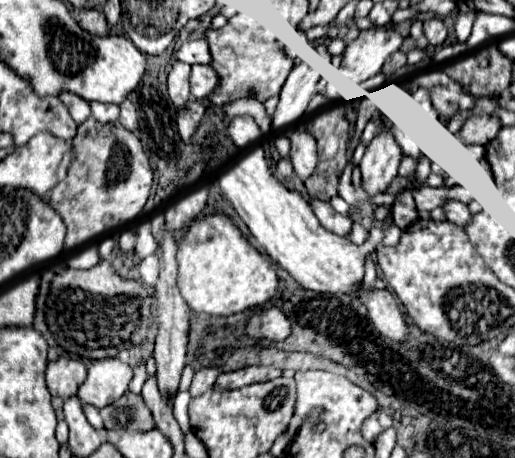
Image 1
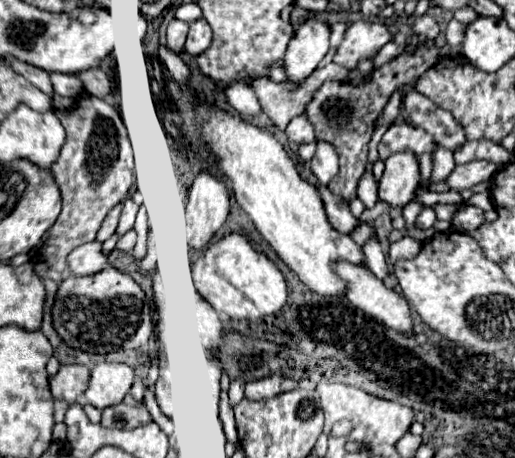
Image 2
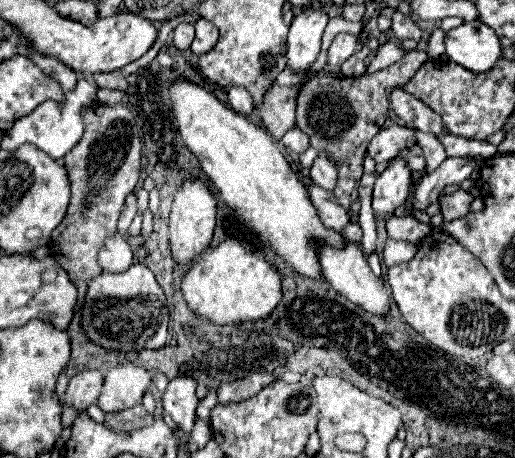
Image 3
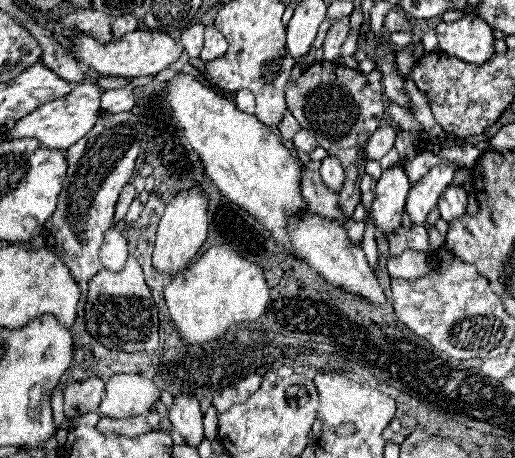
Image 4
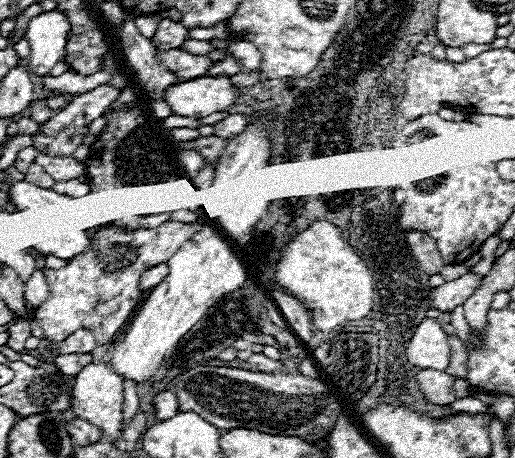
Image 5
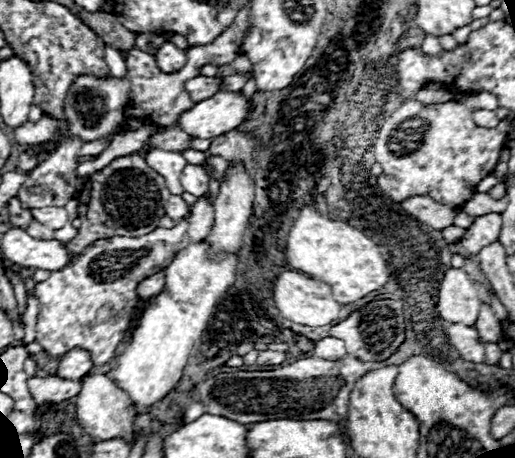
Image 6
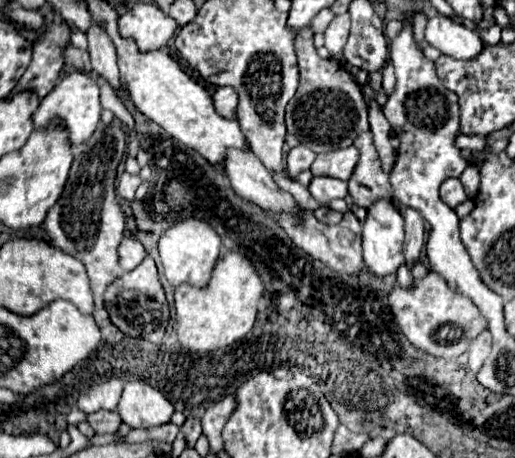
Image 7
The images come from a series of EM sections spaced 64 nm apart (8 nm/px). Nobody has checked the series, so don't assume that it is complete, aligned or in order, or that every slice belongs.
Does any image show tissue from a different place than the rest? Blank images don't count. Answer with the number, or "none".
none

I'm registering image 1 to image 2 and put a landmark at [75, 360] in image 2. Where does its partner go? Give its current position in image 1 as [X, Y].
[76, 358]

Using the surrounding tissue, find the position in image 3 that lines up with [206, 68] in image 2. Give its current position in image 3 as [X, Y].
[211, 72]

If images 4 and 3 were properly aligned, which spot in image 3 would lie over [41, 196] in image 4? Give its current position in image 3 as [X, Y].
[49, 206]

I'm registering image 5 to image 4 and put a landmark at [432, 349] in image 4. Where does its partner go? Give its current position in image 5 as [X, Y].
[342, 29]

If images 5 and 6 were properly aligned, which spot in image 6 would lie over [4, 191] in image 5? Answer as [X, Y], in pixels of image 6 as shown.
[5, 243]

